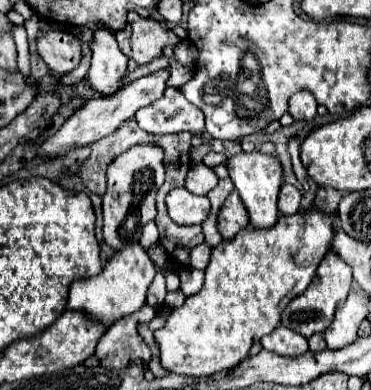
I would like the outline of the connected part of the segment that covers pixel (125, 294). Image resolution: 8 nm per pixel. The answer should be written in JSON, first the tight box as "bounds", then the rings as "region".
{"bounds":[67,244,157,326],"region":[[[129,244],[121,252],[115,252],[115,256],[107,262],[101,274],[87,280],[75,280],[71,284],[67,308],[85,312],[91,320],[111,326],[117,320],[137,312],[145,304],[145,294],[155,272],[157,268],[147,256],[147,252],[139,244]]]}

